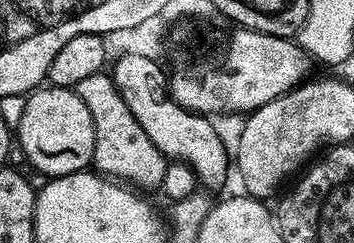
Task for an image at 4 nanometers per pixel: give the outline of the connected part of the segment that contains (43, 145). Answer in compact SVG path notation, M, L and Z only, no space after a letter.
M46 86L35 91L25 104L26 109L22 112L22 121L16 124L16 132L22 135L22 148L32 167L39 168L46 178L57 178L75 176L93 165L96 150L95 120L77 91Z

